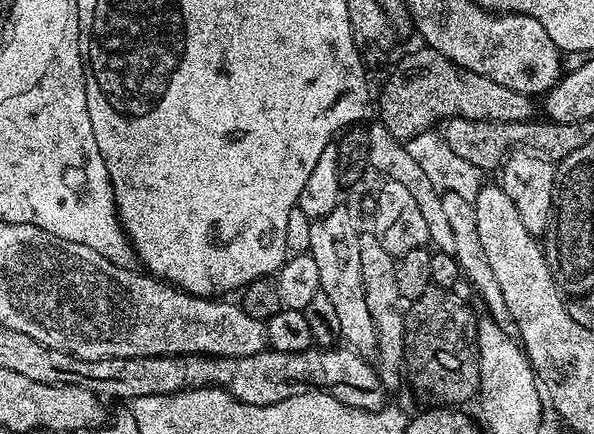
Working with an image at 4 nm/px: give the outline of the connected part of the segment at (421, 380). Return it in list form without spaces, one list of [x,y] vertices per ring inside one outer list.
[[[429,284],[422,296],[414,299],[404,316],[404,361],[406,374],[424,394],[437,398],[440,404],[464,404],[467,398],[475,399],[480,393],[479,352],[476,343],[477,312],[468,307],[465,299],[459,298],[453,289],[444,289]]]

